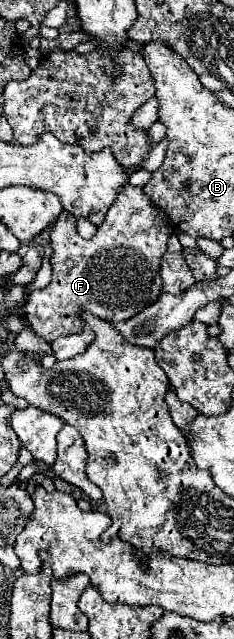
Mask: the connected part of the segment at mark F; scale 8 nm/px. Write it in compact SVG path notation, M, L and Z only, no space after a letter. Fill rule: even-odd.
M131 184L121 190L91 240L83 240L75 230L73 214L63 212L51 230L53 280L43 292L31 292L25 304L25 316L33 330L53 342L59 336L81 332L79 310L109 322L123 322L139 314L161 294L159 260L167 250L169 234L173 234L173 224L165 212L153 206L141 188ZM147 222L149 232L145 228Z

